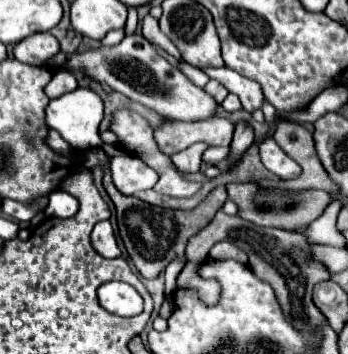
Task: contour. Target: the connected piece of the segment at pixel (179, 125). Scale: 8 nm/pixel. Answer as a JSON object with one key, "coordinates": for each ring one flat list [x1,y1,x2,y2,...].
{"coordinates":[[211,116,209,120,199,120,199,122,165,122,161,128,155,130,155,138,157,138,161,152,171,156,171,154,177,154,189,148,195,142,207,142,209,146,229,146,233,140,233,128,235,124,229,118]]}

